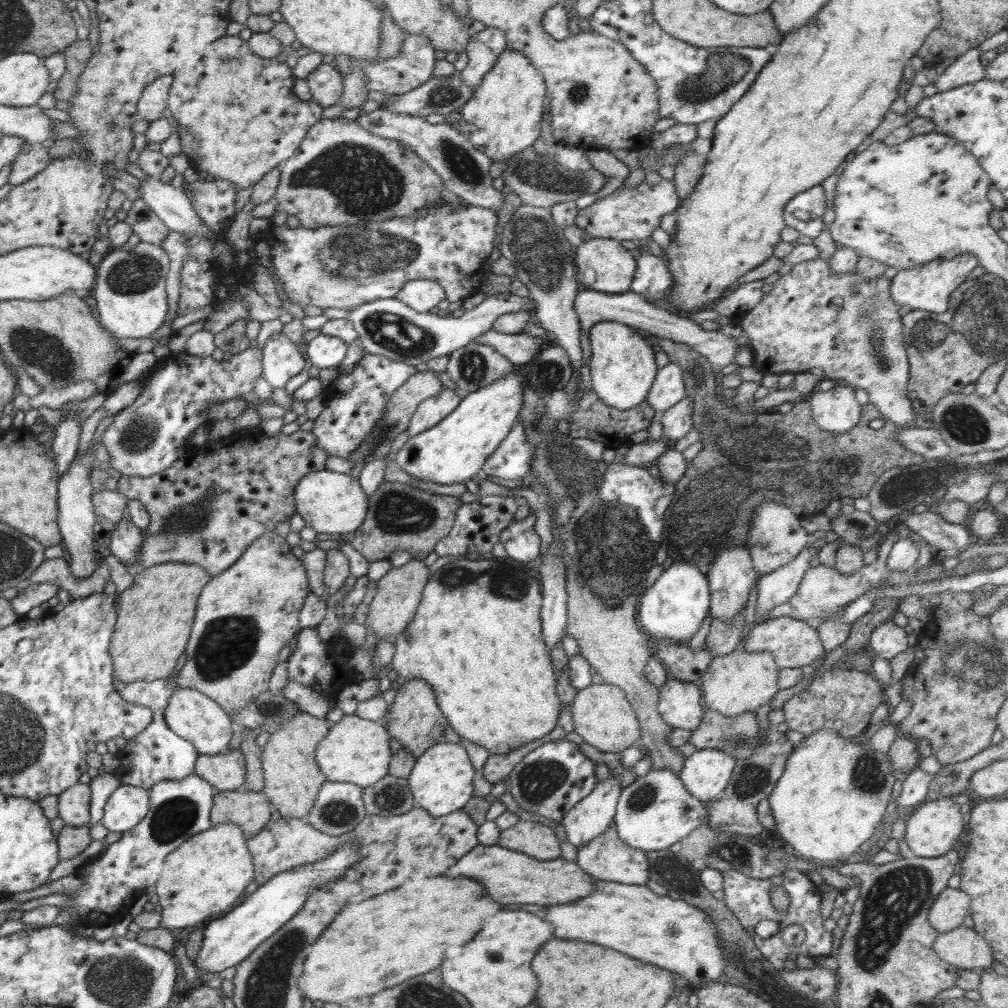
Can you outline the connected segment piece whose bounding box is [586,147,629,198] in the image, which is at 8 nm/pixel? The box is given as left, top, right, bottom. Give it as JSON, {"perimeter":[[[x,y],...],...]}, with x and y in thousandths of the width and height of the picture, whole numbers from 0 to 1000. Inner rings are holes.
{"perimeter":[[[587,146],[582,148],[581,151],[582,158],[587,162],[587,165],[601,177],[604,177],[604,180],[600,181],[599,187],[592,190],[597,192],[597,196],[605,194],[605,192],[618,185],[619,179],[624,174],[623,166],[619,161],[599,147]]]}

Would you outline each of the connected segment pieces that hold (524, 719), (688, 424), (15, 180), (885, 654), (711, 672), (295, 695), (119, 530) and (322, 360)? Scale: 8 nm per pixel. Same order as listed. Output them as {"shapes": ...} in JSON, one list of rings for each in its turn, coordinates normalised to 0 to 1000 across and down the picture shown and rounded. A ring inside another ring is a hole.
{"shapes":[[[[433,566],[430,570],[426,570],[425,577],[421,582],[419,593],[414,603],[412,612],[404,619],[401,627],[398,627],[391,637],[392,648],[388,655],[387,662],[395,667],[397,671],[407,676],[407,674],[419,674],[431,684],[431,691],[433,697],[437,701],[437,705],[445,716],[447,722],[459,733],[465,734],[466,737],[478,740],[485,745],[486,748],[506,747],[518,742],[520,738],[537,733],[544,729],[554,716],[554,712],[558,705],[558,697],[556,691],[552,689],[554,674],[550,660],[548,660],[547,648],[543,643],[538,629],[537,618],[537,597],[539,589],[537,588],[537,579],[526,579],[524,587],[518,591],[518,595],[508,595],[508,593],[496,593],[486,589],[480,581],[472,581],[472,579],[462,579],[456,583],[446,583],[438,577],[437,566]]],[[[680,393],[675,399],[656,410],[654,415],[658,423],[658,433],[672,438],[679,435],[688,425],[687,408],[686,395]]],[[[47,144],[34,145],[25,152],[19,152],[13,159],[9,173],[9,182],[13,185],[22,183],[37,174],[52,160],[48,153]]],[[[877,616],[864,629],[861,643],[873,654],[883,655],[893,647],[897,647],[906,637],[895,622],[886,616]]],[[[731,643],[724,649],[705,654],[700,668],[695,672],[697,695],[703,703],[720,711],[750,706],[755,700],[764,697],[774,685],[773,665],[765,647],[744,647]]],[[[289,678],[280,686],[281,690],[290,697],[294,697],[298,705],[302,705],[302,707],[313,712],[322,713],[324,707],[329,703],[326,692],[307,682]]],[[[119,517],[110,532],[109,548],[120,558],[134,562],[142,541],[142,529],[131,517]]],[[[317,331],[304,343],[303,354],[318,365],[334,365],[341,357],[346,342],[337,335]]]]}

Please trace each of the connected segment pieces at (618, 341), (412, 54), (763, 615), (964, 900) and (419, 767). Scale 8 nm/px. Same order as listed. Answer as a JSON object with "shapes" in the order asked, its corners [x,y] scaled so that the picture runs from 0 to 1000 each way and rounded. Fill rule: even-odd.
{"shapes":[[[[593,319],[585,327],[585,347],[587,385],[604,404],[621,407],[642,397],[653,366],[649,346],[641,332],[613,319]]],[[[405,34],[400,38],[396,53],[388,58],[382,58],[360,67],[362,84],[365,89],[374,89],[384,93],[401,93],[425,81],[430,75],[434,63],[432,48],[426,43],[426,38],[418,34]]],[[[800,542],[794,547],[789,555],[786,555],[782,560],[777,563],[771,563],[769,566],[763,567],[761,570],[756,569],[752,576],[752,593],[751,593],[751,605],[750,613],[752,618],[757,618],[762,614],[765,614],[763,607],[773,599],[778,599],[791,585],[798,571],[798,568],[810,559],[812,554],[812,548],[810,545],[805,545]]],[[[938,880],[922,901],[920,914],[932,925],[946,923],[961,907],[962,896],[960,886]]],[[[438,737],[425,742],[421,748],[414,751],[404,772],[411,795],[431,811],[458,805],[466,791],[471,788],[470,781],[468,781],[468,772],[470,772],[468,759],[464,747],[455,738]]]]}

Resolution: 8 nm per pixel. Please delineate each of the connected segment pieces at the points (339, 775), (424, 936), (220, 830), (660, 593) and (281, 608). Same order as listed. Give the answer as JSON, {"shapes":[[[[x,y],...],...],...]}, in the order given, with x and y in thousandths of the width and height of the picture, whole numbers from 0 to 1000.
{"shapes":[[[[341,709],[337,715],[327,719],[323,734],[317,736],[317,740],[313,742],[313,753],[324,775],[353,778],[359,782],[369,780],[385,769],[390,751],[388,733],[379,716]]],[[[427,869],[413,875],[403,873],[397,881],[381,885],[357,897],[343,899],[337,909],[319,925],[317,933],[310,937],[306,950],[302,954],[300,968],[296,971],[297,981],[306,992],[319,994],[343,994],[347,990],[369,988],[381,980],[389,980],[403,970],[423,966],[437,958],[438,946],[444,938],[462,937],[478,921],[480,909],[490,909],[498,899],[480,885],[476,877],[464,871],[444,871]]],[[[218,817],[189,829],[166,849],[159,869],[150,882],[150,887],[157,888],[156,900],[160,907],[158,919],[167,923],[185,921],[201,917],[215,907],[224,907],[242,887],[242,882],[251,873],[252,864],[245,833],[234,817]]],[[[669,558],[660,563],[654,574],[642,583],[633,603],[633,618],[646,634],[661,634],[670,638],[683,638],[694,623],[705,600],[701,571],[691,562]]],[[[273,526],[263,528],[228,563],[209,572],[195,595],[186,656],[175,678],[206,690],[228,712],[267,685],[278,645],[298,626],[297,607],[308,588],[307,577],[289,545]]]]}

